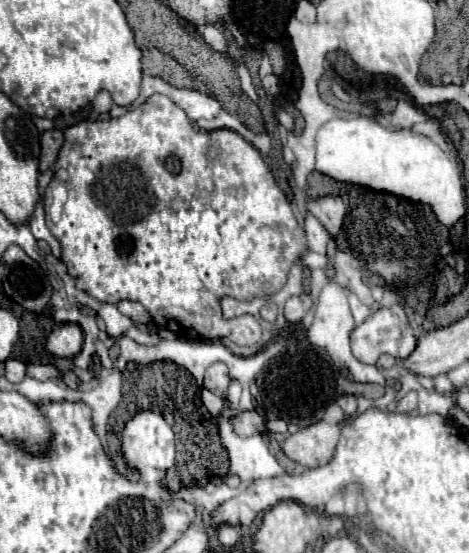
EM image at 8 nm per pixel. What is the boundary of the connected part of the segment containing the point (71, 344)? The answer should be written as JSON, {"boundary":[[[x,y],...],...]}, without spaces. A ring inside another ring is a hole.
{"boundary":[[[62,324],[46,338],[46,350],[50,356],[70,358],[76,356],[82,348],[82,330],[76,324]]]}

